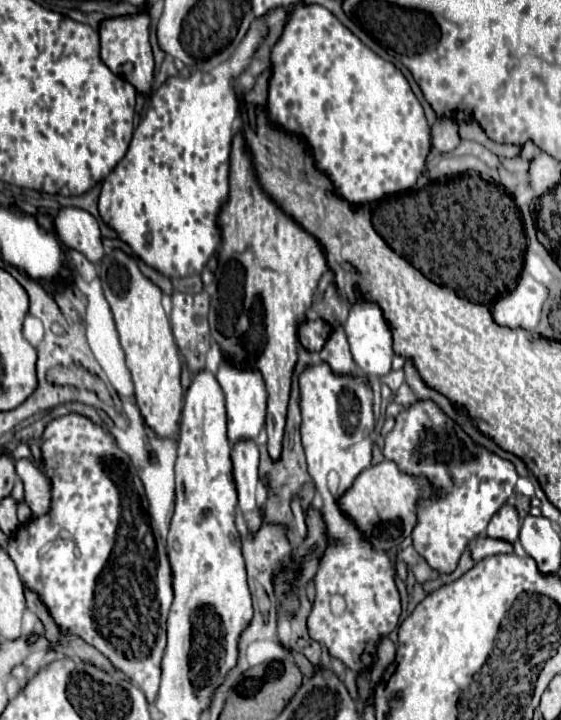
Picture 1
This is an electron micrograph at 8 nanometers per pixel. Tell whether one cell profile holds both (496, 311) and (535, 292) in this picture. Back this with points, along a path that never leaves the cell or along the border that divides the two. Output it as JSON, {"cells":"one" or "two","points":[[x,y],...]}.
{"cells":"one","points":[[517,302]]}

